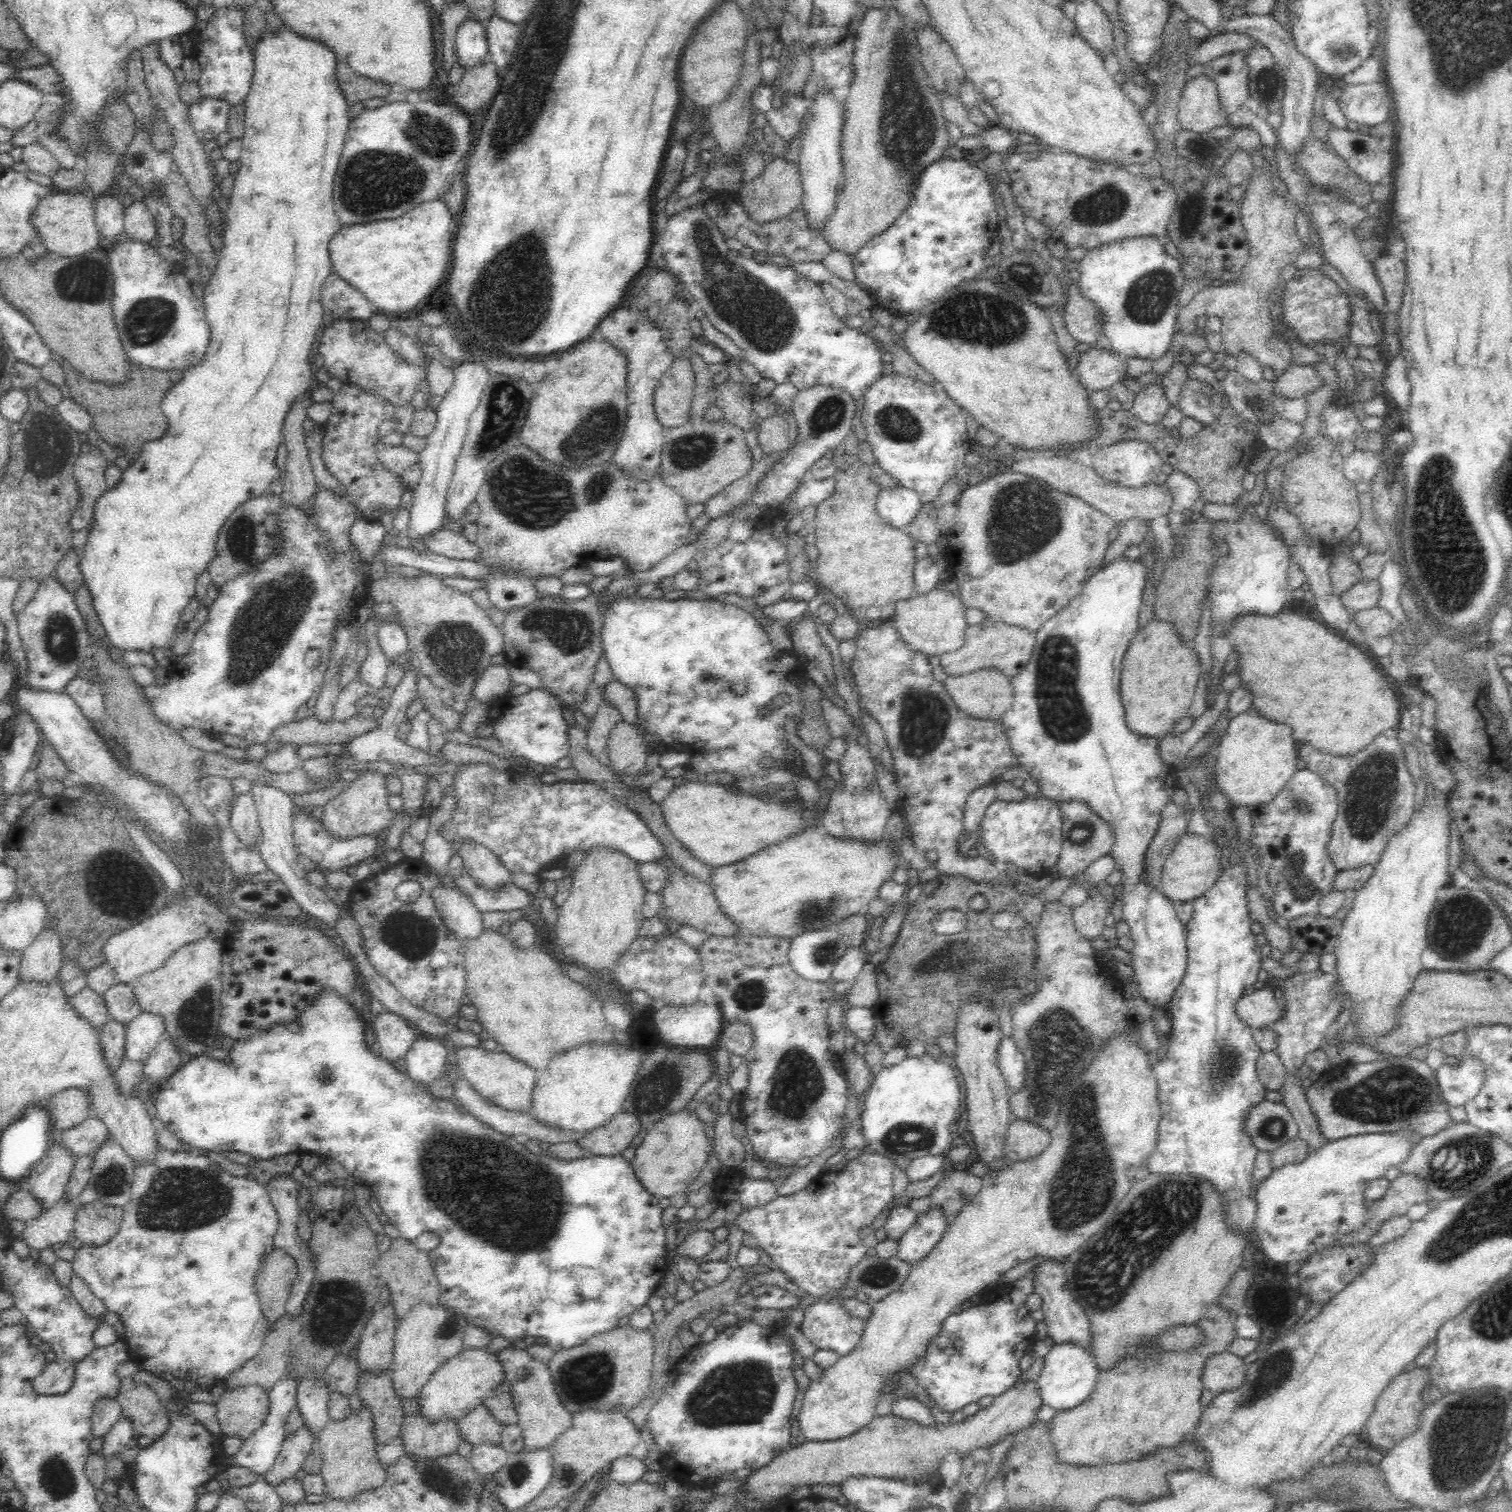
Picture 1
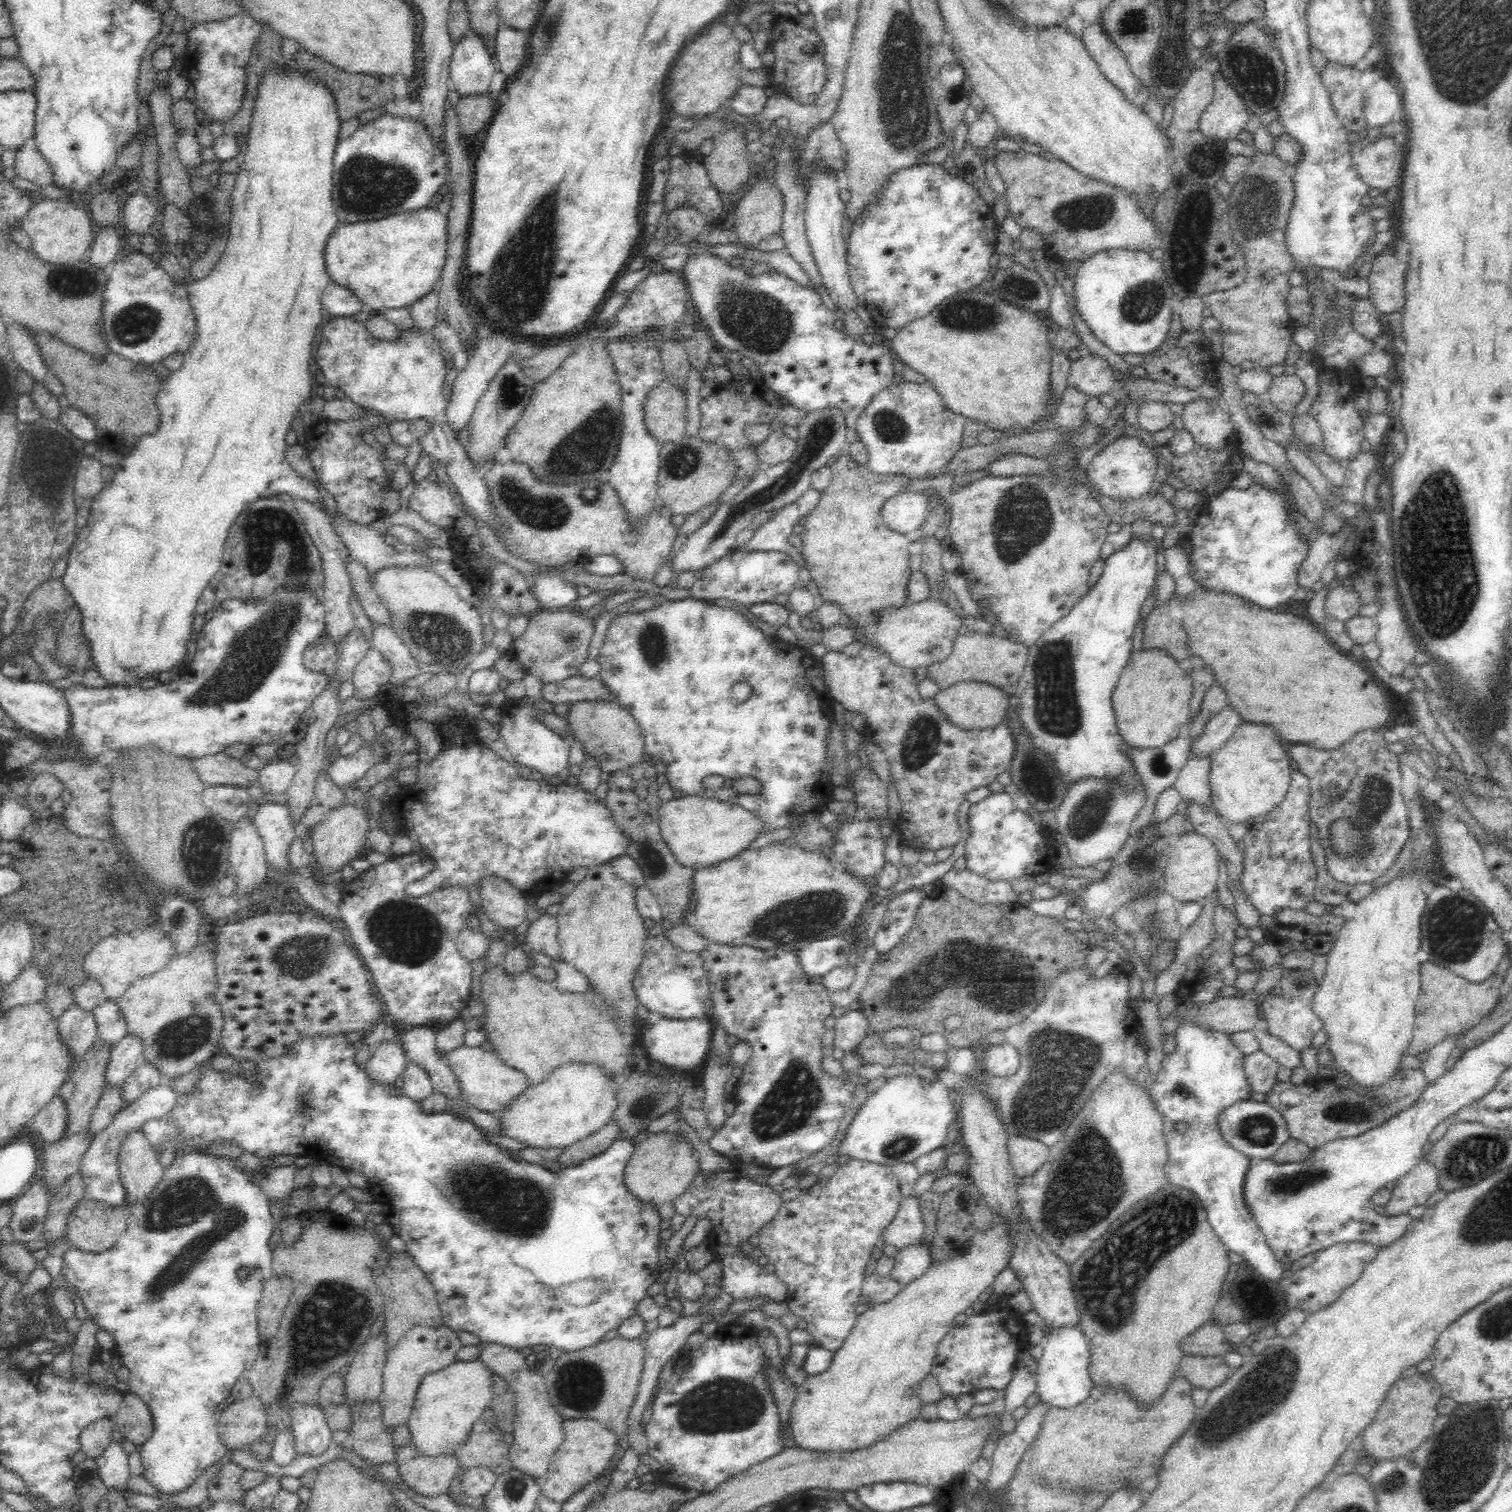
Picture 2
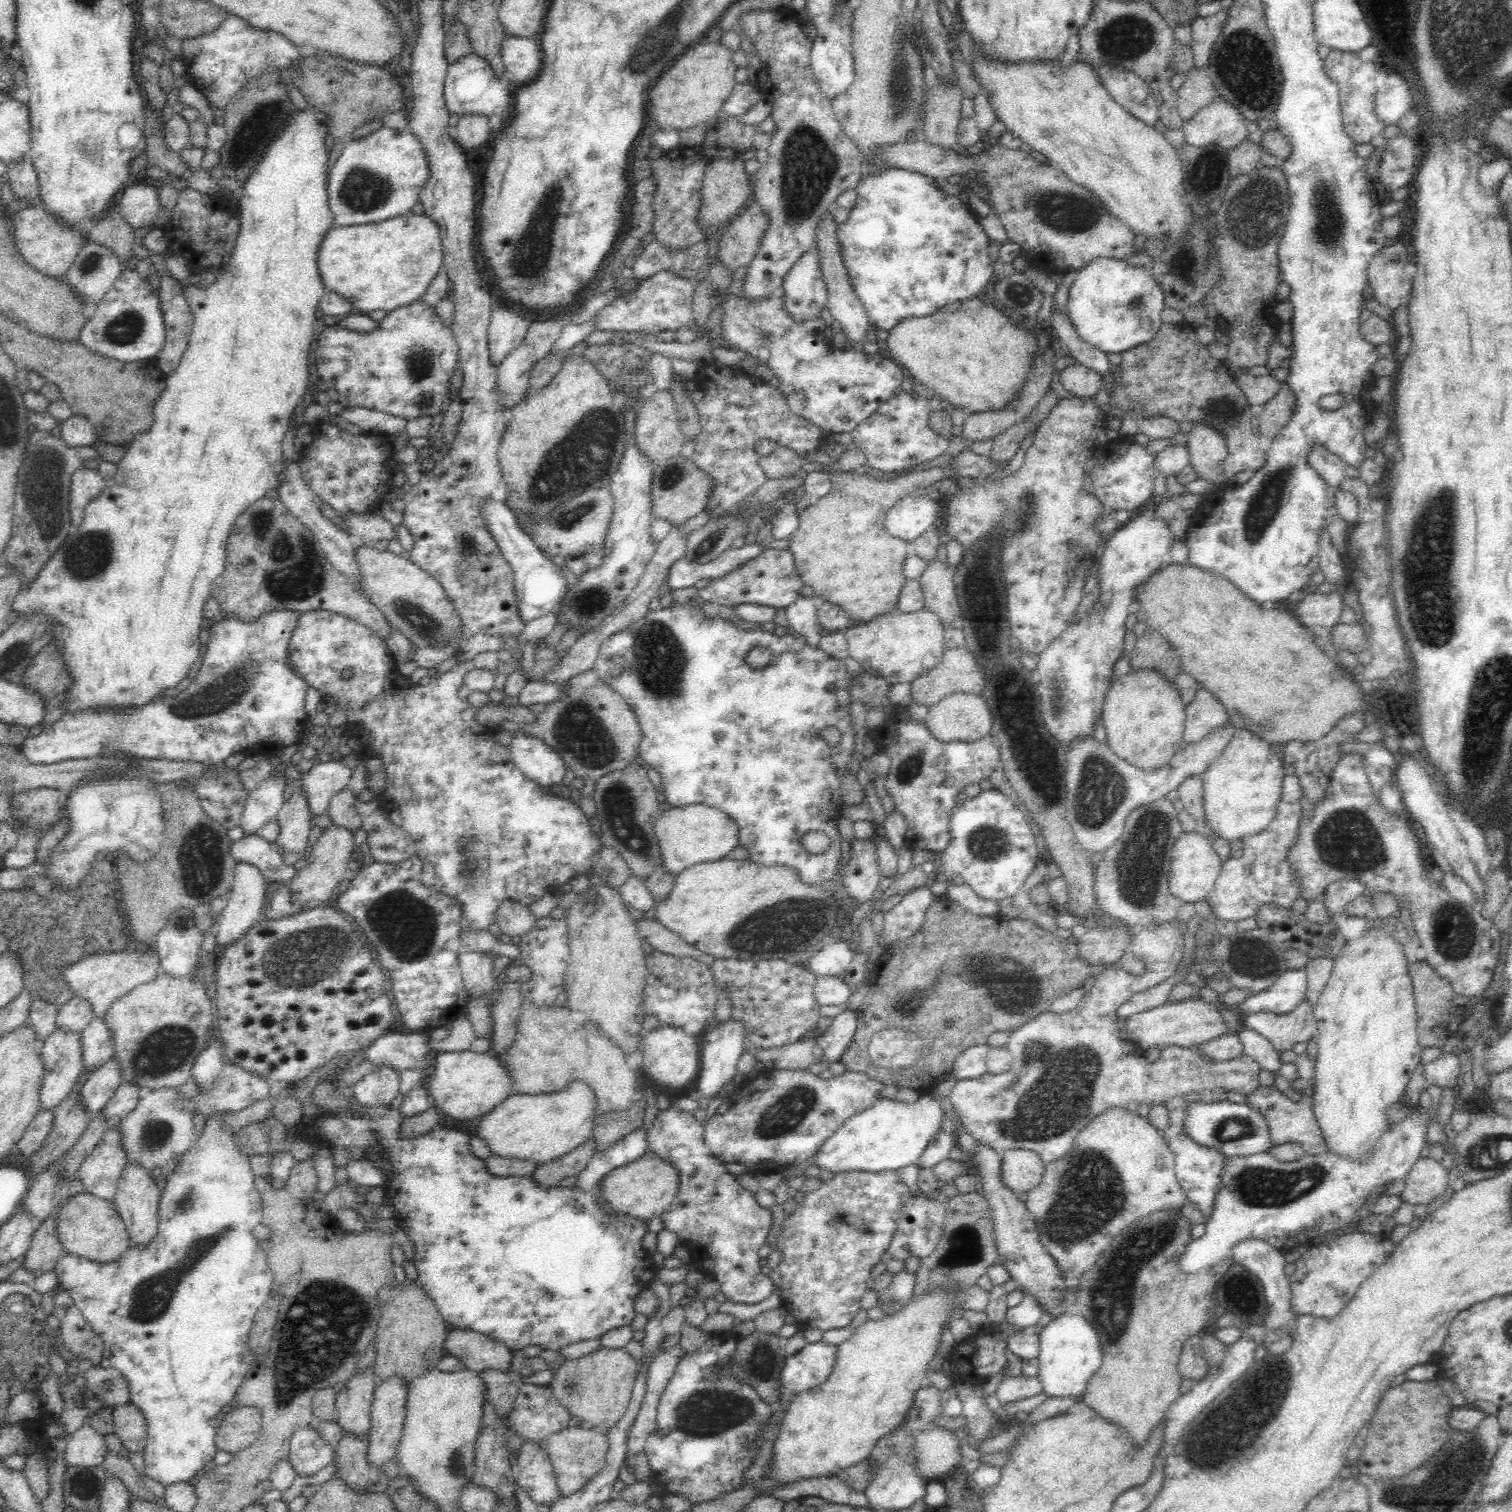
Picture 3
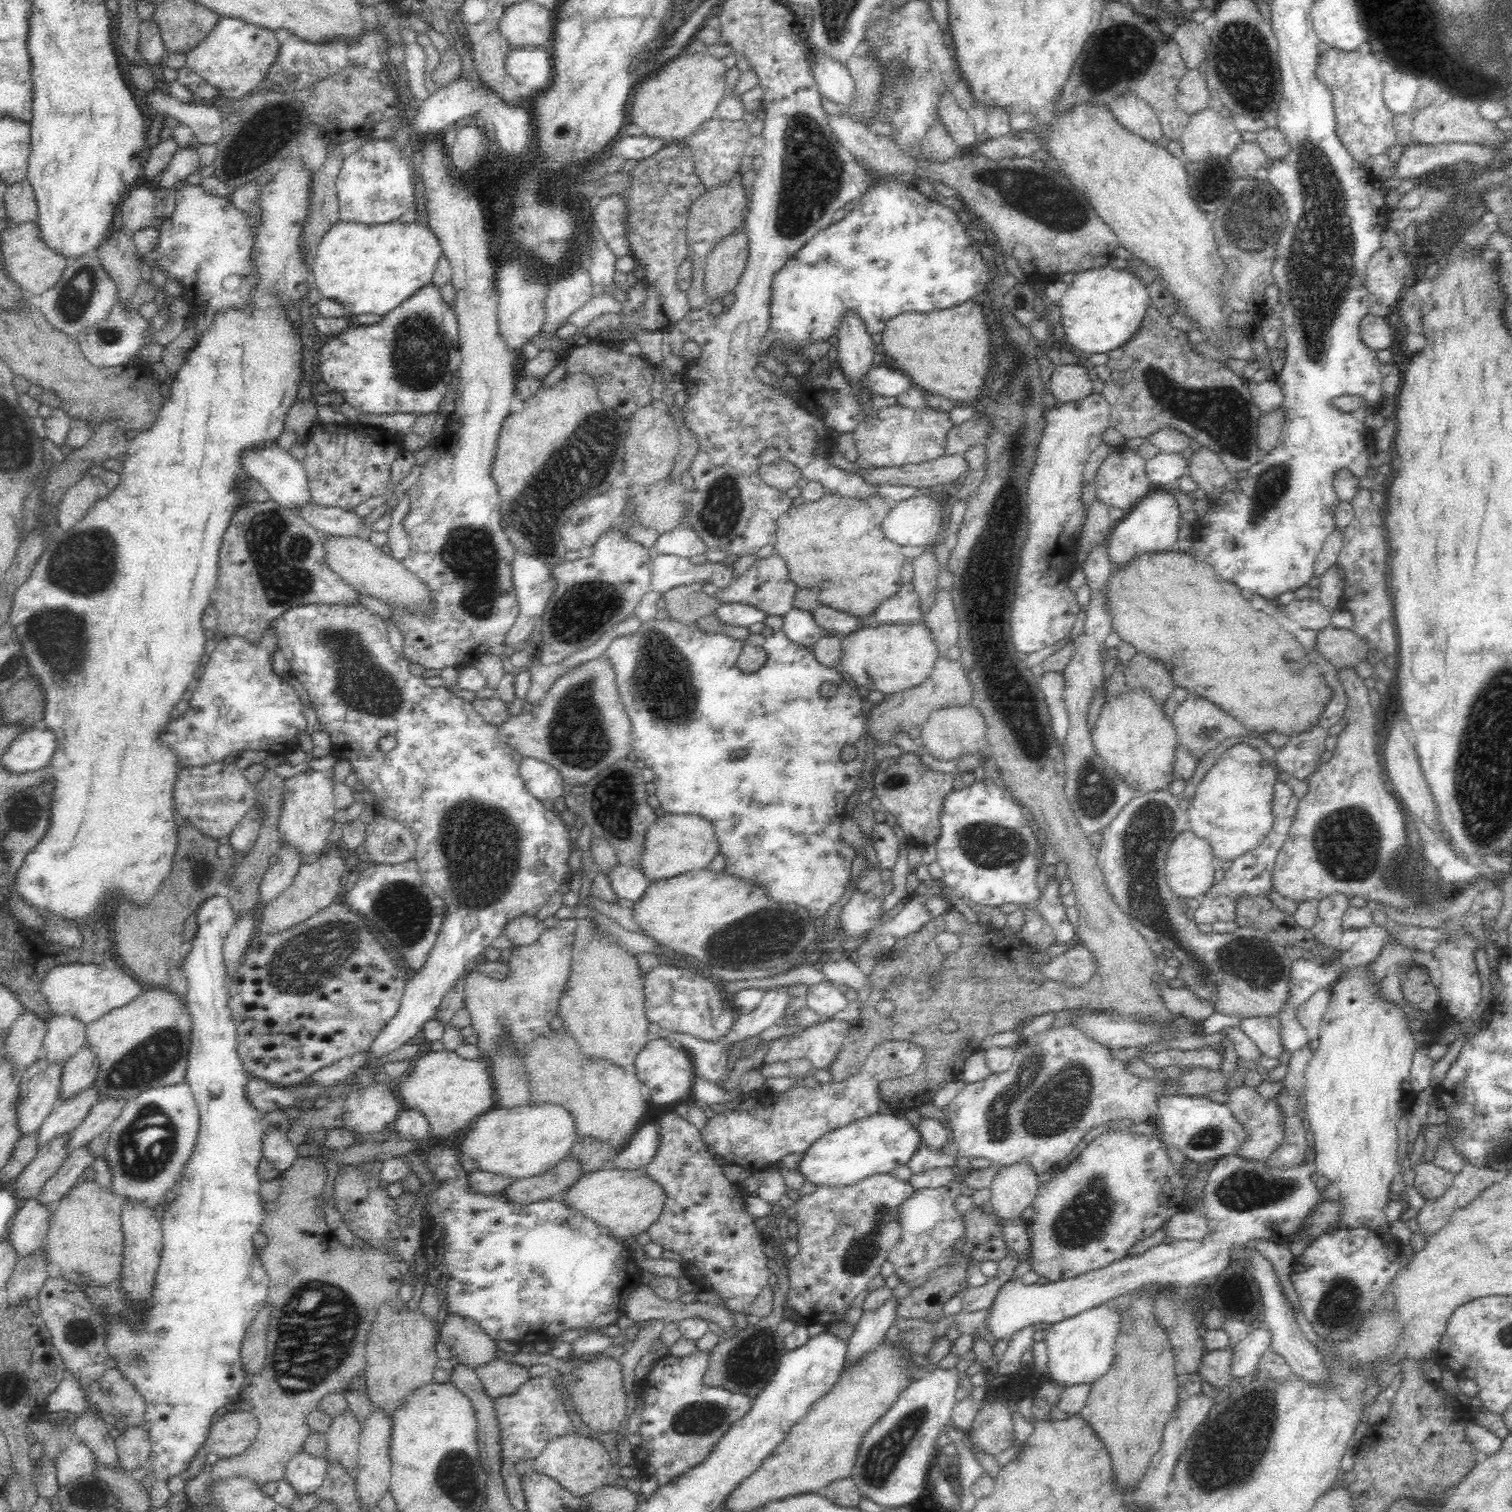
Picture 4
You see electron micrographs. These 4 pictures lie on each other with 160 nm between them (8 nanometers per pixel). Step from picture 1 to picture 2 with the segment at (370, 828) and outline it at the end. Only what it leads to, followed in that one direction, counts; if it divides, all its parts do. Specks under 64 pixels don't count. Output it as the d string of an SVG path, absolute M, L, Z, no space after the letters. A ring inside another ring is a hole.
M347 800L344 806L326 810L324 818L312 827L311 832L312 855L315 862L314 876L318 882L359 858L368 828L370 828L370 819L364 809L354 807Z

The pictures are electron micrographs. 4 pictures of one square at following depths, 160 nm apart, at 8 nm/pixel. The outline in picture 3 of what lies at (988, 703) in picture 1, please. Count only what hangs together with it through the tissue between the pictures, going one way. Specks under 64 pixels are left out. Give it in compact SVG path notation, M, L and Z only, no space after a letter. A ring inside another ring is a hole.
M955 692L940 699L940 702L933 707L928 708L924 725L930 731L930 735L942 743L952 741L976 742L989 734L992 726L992 715L982 695Z

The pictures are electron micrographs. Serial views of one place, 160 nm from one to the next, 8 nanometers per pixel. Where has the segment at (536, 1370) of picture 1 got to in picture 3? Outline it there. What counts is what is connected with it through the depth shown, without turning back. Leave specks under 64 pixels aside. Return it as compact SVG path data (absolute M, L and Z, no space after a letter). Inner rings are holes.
M456 1327L447 1332L444 1350L460 1359L464 1369L477 1372L488 1368L508 1370L513 1353L499 1340L474 1330ZM524 1444L518 1456L518 1466L520 1476L515 1484L524 1489L537 1506L550 1508L562 1498L551 1460L541 1445Z

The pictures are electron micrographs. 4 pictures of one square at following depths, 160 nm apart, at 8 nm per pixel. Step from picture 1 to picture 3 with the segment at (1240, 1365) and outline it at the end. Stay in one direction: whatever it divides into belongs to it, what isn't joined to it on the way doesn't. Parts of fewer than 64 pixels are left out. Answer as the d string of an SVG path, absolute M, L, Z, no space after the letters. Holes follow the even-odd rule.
M1201 1333L1194 1334L1182 1342L1182 1352L1178 1356L1177 1369L1184 1379L1191 1378L1195 1382L1204 1379L1208 1366L1202 1356Z

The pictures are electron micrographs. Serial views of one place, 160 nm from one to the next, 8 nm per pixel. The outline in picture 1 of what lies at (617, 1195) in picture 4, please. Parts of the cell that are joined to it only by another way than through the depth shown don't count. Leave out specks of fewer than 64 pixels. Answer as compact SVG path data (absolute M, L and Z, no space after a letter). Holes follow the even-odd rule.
M674 1112L646 1127L635 1142L635 1155L630 1162L638 1183L659 1199L686 1191L688 1184L698 1178L708 1160L708 1140L696 1112Z

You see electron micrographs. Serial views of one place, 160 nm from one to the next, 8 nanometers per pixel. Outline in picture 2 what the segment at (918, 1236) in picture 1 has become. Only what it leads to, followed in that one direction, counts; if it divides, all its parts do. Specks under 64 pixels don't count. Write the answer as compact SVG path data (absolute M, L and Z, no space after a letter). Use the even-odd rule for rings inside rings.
M924 1242L900 1250L894 1258L890 1279L898 1281L904 1288L916 1278L920 1278L930 1267L930 1252L931 1246Z

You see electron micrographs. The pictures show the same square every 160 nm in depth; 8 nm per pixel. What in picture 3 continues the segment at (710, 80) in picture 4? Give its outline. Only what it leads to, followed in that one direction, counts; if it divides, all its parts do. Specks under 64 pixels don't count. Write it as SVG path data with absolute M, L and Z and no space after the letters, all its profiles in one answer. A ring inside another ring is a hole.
M703 42L692 45L648 90L646 114L658 129L672 128L677 132L707 124L717 118L724 100L730 96L737 67L733 64L733 52L719 42Z

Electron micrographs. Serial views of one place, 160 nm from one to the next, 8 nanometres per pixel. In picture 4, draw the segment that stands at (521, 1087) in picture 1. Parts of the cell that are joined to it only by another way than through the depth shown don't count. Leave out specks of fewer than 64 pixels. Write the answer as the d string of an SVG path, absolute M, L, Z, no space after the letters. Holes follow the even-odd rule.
M431 1051L417 1060L412 1060L410 1068L397 1080L381 1069L373 1074L373 1077L376 1083L391 1083L402 1109L414 1110L426 1117L432 1143L451 1141L456 1130L488 1113L496 1103L491 1063L484 1057L466 1060L454 1051Z

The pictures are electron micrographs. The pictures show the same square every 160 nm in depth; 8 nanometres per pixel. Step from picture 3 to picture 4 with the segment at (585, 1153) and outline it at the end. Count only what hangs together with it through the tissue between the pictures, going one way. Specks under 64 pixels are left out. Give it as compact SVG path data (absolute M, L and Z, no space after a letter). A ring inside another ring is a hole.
M564 1159L542 1174L513 1180L512 1184L502 1190L502 1195L510 1203L520 1205L560 1197L582 1174L578 1159Z

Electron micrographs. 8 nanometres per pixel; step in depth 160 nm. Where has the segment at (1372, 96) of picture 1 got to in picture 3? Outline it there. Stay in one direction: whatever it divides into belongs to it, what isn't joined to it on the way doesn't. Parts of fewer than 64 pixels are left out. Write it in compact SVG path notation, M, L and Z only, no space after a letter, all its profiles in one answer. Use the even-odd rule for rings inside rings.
M1390 74L1386 86L1375 94L1375 113L1381 122L1396 124L1411 108L1412 95L1408 82L1400 74Z

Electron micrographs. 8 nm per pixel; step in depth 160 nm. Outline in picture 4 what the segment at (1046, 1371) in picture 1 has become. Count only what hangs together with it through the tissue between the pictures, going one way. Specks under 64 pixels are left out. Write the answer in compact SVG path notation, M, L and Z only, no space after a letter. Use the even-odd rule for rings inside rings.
M1108 1302L1089 1308L1076 1316L1051 1324L1046 1331L1049 1380L1064 1386L1091 1384L1109 1371L1115 1357L1115 1344L1123 1316Z

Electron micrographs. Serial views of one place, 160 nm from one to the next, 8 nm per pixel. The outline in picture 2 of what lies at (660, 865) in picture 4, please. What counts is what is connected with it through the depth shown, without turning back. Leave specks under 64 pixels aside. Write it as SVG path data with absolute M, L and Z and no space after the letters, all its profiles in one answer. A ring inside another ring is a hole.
M676 795L659 806L659 827L672 855L682 867L695 870L712 866L748 849L748 844L760 836L762 822L744 807L726 804L718 799Z

